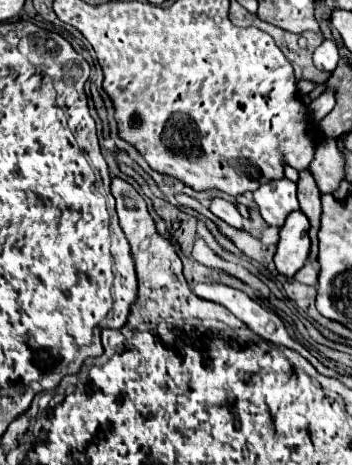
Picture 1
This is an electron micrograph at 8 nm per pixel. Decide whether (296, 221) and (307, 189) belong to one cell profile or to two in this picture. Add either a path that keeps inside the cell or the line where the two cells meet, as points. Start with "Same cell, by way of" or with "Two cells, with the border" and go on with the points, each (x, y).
Two cells, with the border (299, 208), (309, 217), (310, 220), (309, 234), (312, 240), (312, 248), (310, 251), (309, 262)

